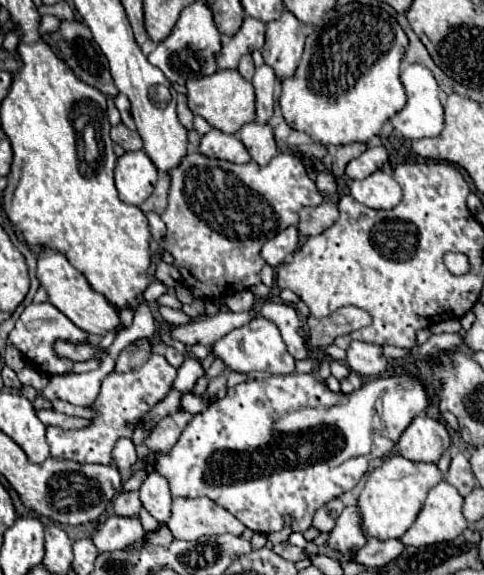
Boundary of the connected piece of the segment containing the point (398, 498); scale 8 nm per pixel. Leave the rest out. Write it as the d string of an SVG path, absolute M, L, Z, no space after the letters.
M391 456L389 460L385 460L383 466L375 468L369 474L357 498L363 534L367 538L381 538L381 540L401 538L407 532L407 528L413 524L415 516L419 514L429 488L433 488L441 480L443 474L435 464L413 462L403 456Z

